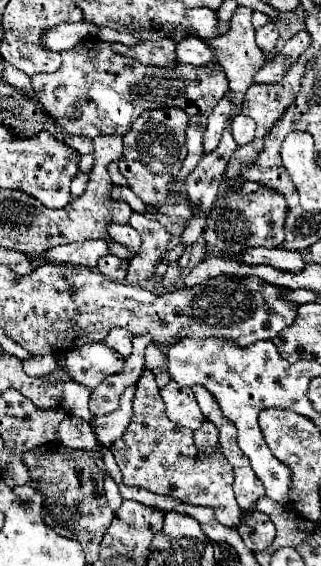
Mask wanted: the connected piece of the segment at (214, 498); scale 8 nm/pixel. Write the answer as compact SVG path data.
M144 370L136 384L134 416L130 426L122 438L110 446L110 450L124 474L126 486L138 486L154 494L172 496L190 506L208 506L216 512L216 520L220 524L230 528L240 526L242 516L232 490L232 466L226 462L222 452L214 454L214 458L200 458L192 440L192 430L176 426L166 416L160 388L156 386L154 374L150 370Z

